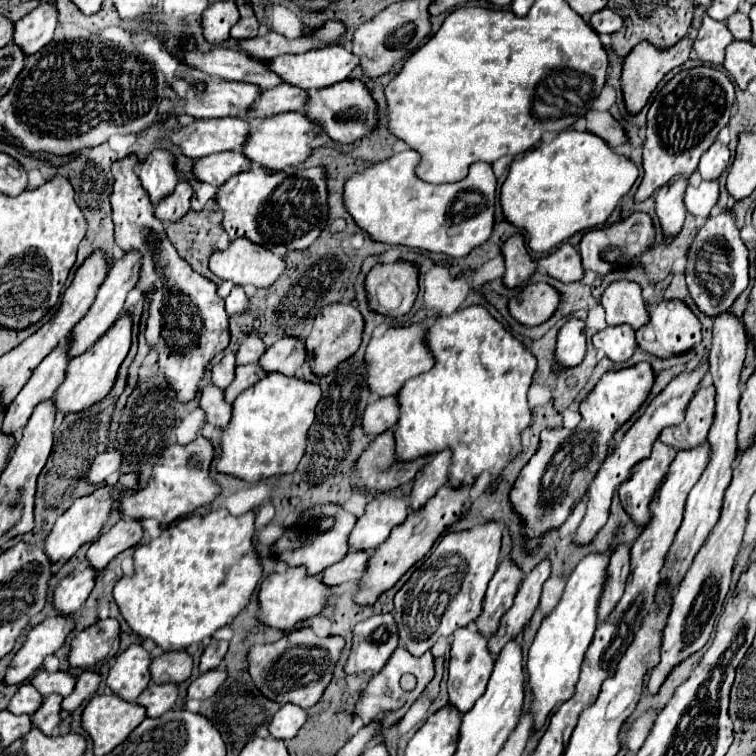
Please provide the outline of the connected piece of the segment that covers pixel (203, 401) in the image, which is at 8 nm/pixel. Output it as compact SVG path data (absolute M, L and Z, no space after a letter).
M214 384L200 390L200 408L206 410L208 422L220 428L226 428L232 418L232 404L224 400L224 390L216 388Z

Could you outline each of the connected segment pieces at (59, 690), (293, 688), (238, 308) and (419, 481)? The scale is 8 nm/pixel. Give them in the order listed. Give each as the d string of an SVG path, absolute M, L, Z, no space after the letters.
M38 670L30 682L36 686L36 690L42 696L50 696L50 694L68 696L74 690L76 676L70 672L62 672L62 670L56 670L56 672Z
M312 628L292 630L272 644L250 648L250 674L264 696L278 700L280 704L292 702L302 708L310 708L322 698L324 690L328 688L344 646L346 640L342 636L318 638Z
M234 286L230 296L226 298L226 312L230 316L234 314L248 314L250 312L250 298L246 296L242 286Z
M446 448L444 452L438 452L424 468L422 476L416 476L414 488L412 488L412 502L410 508L418 510L424 506L424 502L434 496L450 478L450 464L452 464L452 452Z

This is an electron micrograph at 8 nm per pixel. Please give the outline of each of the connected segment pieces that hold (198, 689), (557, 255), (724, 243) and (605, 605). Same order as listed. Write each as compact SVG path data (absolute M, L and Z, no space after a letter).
M224 666L220 668L214 668L214 670L208 670L204 674L200 674L188 688L188 700L192 698L200 698L200 700L206 700L210 698L228 678L228 672Z
M568 242L560 244L558 250L554 250L552 254L540 258L538 266L542 266L552 278L560 282L576 282L576 280L582 280L584 276L582 258L578 250Z
M724 210L722 214L710 214L706 224L696 232L686 264L686 284L692 300L708 316L716 316L732 308L732 302L748 286L748 248L740 238L740 228L736 226L734 212Z
M626 544L616 546L608 572L610 572L610 578L608 578L608 588L604 590L604 596L600 598L598 622L606 622L606 618L612 614L612 610L616 608L618 600L624 594L624 584L630 574L630 546L626 546Z

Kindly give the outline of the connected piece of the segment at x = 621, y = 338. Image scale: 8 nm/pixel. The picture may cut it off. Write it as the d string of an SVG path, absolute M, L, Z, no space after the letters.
M628 324L608 326L594 334L592 344L596 350L602 350L612 362L626 362L638 348L634 332L636 330L632 330Z

